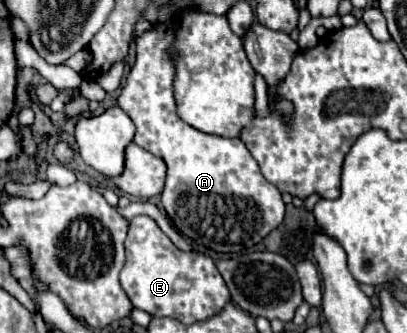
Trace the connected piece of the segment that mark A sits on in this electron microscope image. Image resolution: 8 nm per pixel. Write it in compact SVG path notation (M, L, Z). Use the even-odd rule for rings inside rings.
M173 21L153 25L153 29L135 37L135 45L137 45L135 63L127 73L127 81L121 87L117 105L133 119L137 127L133 141L139 147L161 157L167 165L167 179L165 179L165 189L161 193L161 203L167 215L171 217L175 229L185 237L193 239L197 245L207 247L211 251L239 253L257 245L267 233L271 233L283 221L285 203L281 199L281 191L261 175L257 161L253 159L253 155L239 137L225 139L219 135L209 135L197 131L195 127L179 119L177 101L173 95L173 81L177 71L175 61L179 59L179 53L175 49L175 37L177 37L177 29Z

